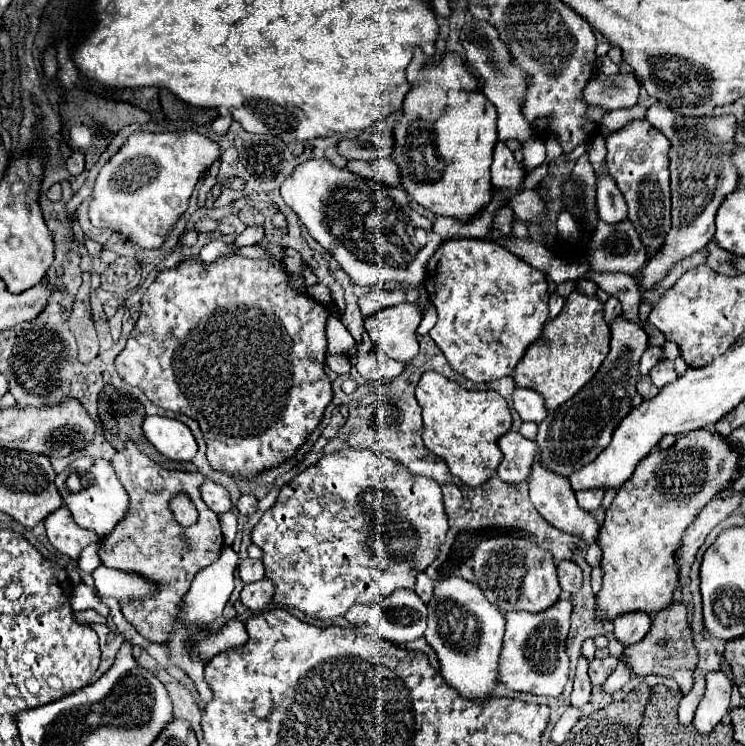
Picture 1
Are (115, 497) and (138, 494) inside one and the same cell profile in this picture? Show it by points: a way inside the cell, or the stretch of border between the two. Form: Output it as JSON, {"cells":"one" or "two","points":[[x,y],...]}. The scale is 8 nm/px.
{"cells":"two","points":[[101,539],[112,533],[112,530],[125,518],[129,508],[129,496],[117,472],[113,469],[111,460]]}

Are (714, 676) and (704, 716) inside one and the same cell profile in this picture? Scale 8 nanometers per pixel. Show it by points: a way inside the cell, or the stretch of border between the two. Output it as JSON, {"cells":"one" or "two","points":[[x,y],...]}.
{"cells":"one","points":[[715,696]]}

